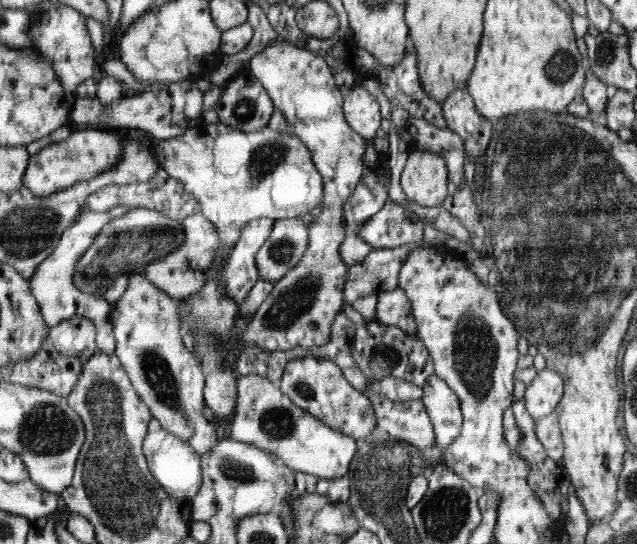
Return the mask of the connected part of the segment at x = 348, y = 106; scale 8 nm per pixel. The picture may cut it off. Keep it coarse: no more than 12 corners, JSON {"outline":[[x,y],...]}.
{"outline":[[362,87],[345,98],[349,126],[373,140],[380,104]]}

